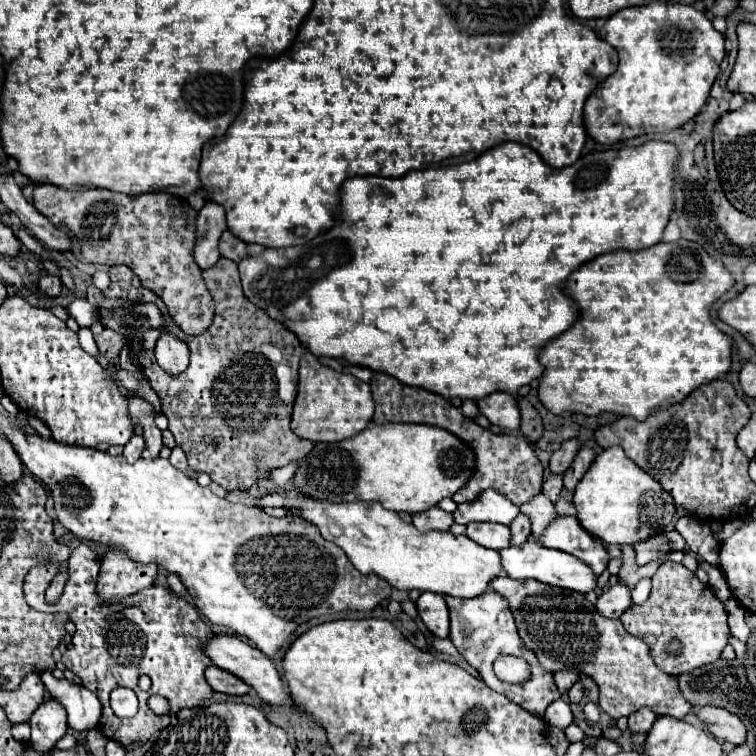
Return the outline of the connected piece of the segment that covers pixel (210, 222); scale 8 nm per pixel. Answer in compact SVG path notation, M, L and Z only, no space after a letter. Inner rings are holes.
M207 202L199 210L197 218L197 244L195 244L195 262L199 268L213 268L219 254L219 238L225 230L225 208L217 202Z

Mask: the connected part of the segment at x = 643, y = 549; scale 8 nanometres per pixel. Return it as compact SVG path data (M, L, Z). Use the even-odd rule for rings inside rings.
M667 530L653 536L653 540L641 540L641 544L633 544L639 566L645 566L651 560L665 562L665 558L671 552L683 550L683 548L685 548L685 540L677 530Z

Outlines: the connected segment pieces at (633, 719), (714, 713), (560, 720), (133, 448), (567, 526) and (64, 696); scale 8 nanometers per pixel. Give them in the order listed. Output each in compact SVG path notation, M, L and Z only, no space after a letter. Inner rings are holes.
M641 708L629 716L629 730L647 734L655 724L655 720L657 720L657 714L653 712L653 708Z
M711 706L695 710L695 714L719 740L731 742L735 746L745 744L747 730L745 730L745 724L741 722L739 716L733 716L729 710L711 708Z
M555 700L555 704L549 704L547 710L545 710L545 720L549 722L549 726L567 728L573 722L573 714L571 714L569 702Z
M133 436L127 444L125 444L125 452L123 456L127 458L127 462L135 462L137 458L141 458L141 452L143 452L143 436Z
M561 516L555 522L551 522L541 536L541 542L545 548L555 548L567 554L573 554L599 576L607 568L609 556L603 544L595 542L587 530L577 522L573 516Z
M43 672L41 680L47 686L47 692L51 694L51 698L65 706L65 710L69 714L69 726L73 730L85 732L99 724L101 702L97 698L97 694L89 692L81 684L69 682L67 678L57 680L51 672Z

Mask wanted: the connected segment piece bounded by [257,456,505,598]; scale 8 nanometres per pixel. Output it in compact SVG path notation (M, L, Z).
M263 456L257 460L259 478L257 486L267 494L279 494L285 500L289 516L303 518L319 528L325 540L343 548L351 564L363 574L377 574L385 578L397 590L419 590L451 594L455 598L473 598L489 590L489 582L503 572L499 552L479 546L467 536L455 536L451 532L419 532L413 524L405 524L395 512L385 510L377 502L329 502L305 496L293 480L279 486L271 480L271 470L265 466Z

